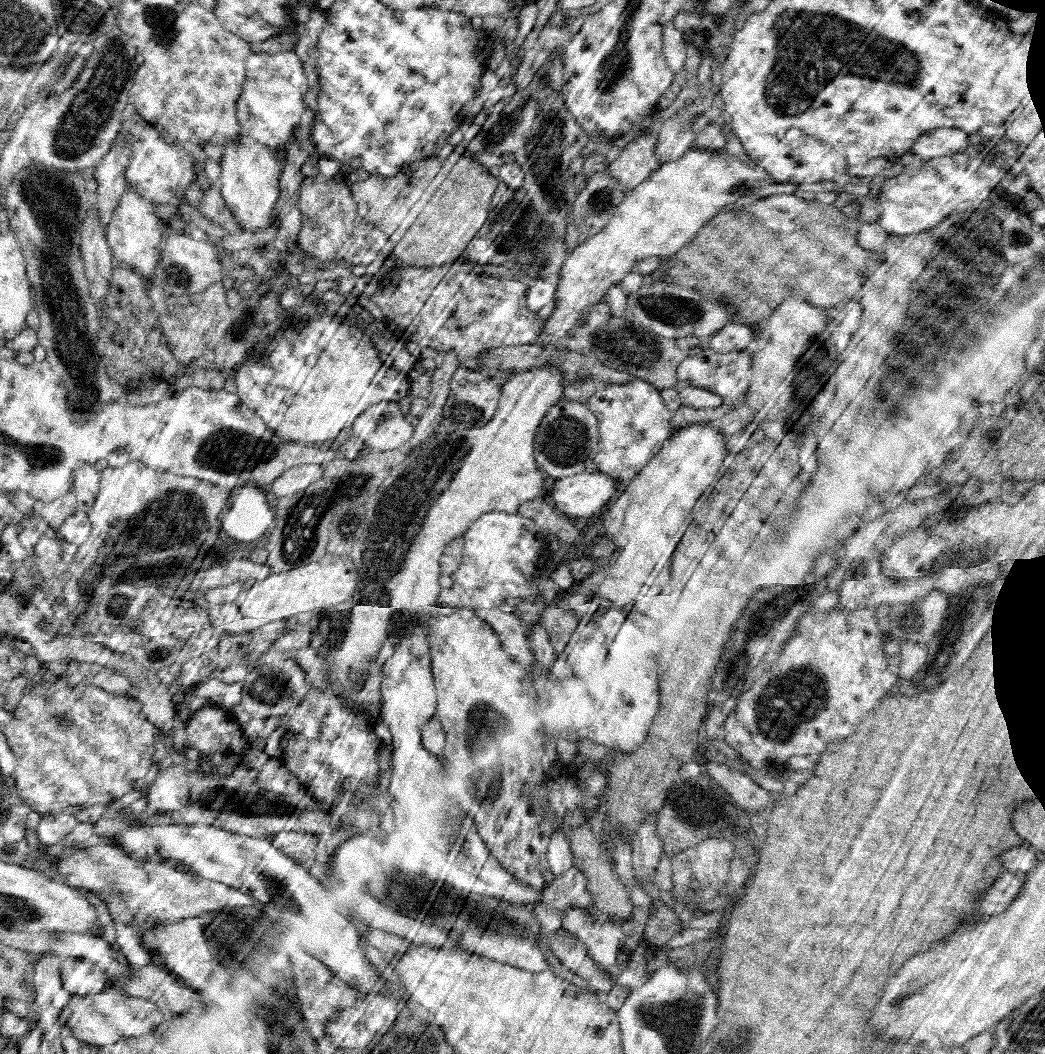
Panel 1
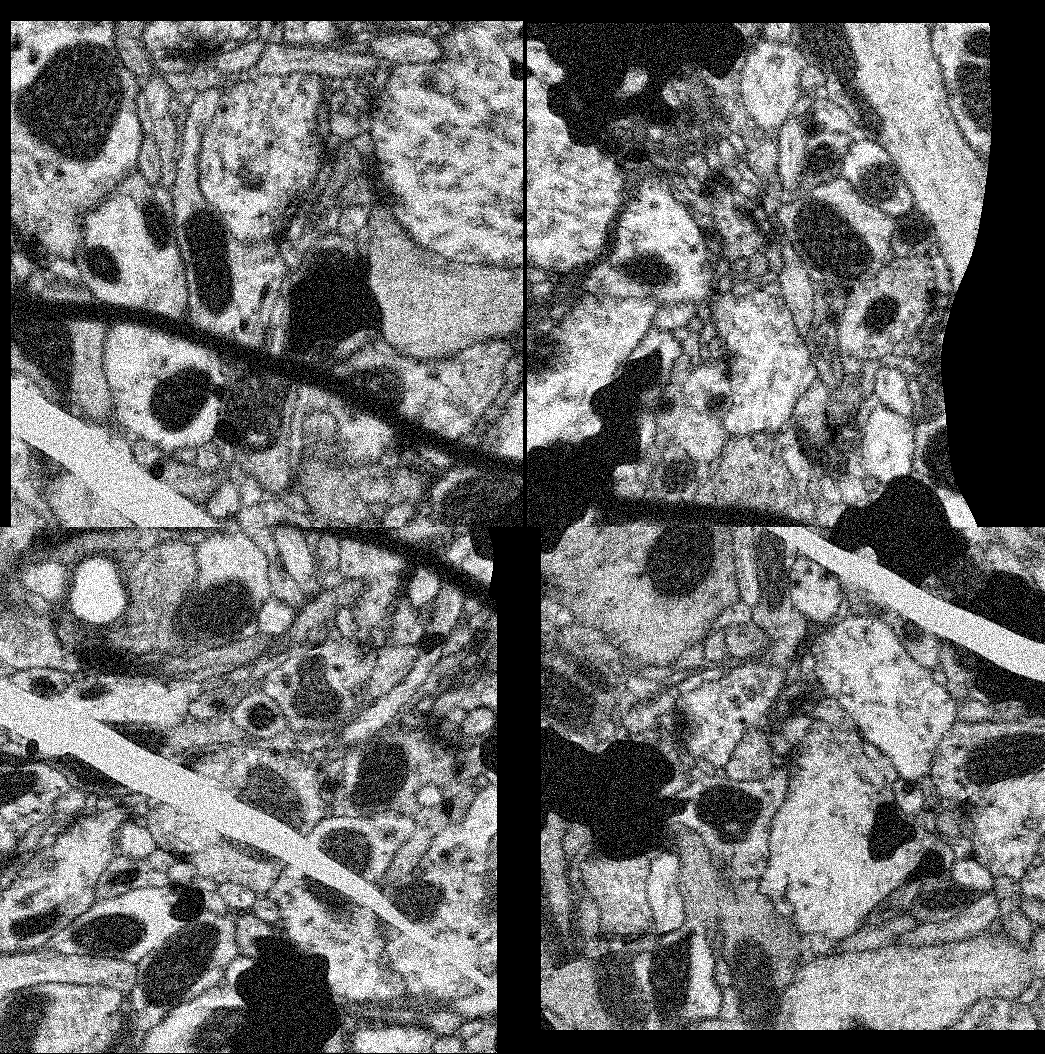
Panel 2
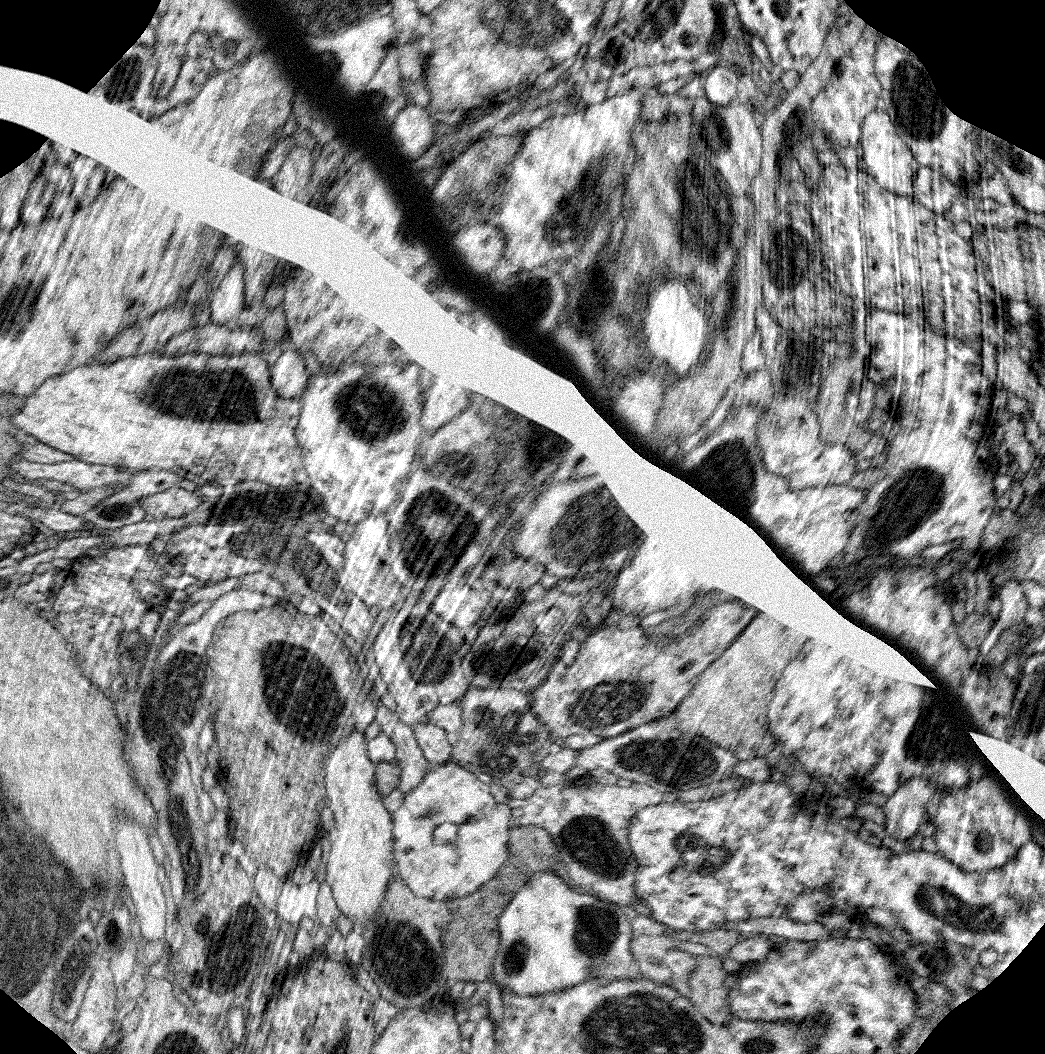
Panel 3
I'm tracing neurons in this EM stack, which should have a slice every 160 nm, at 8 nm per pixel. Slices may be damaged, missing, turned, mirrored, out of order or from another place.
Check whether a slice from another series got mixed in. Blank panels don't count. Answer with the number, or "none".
none

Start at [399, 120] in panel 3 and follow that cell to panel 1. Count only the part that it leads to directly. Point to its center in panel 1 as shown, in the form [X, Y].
[169, 791]

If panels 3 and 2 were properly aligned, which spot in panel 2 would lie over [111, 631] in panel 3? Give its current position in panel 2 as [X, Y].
[570, 727]

